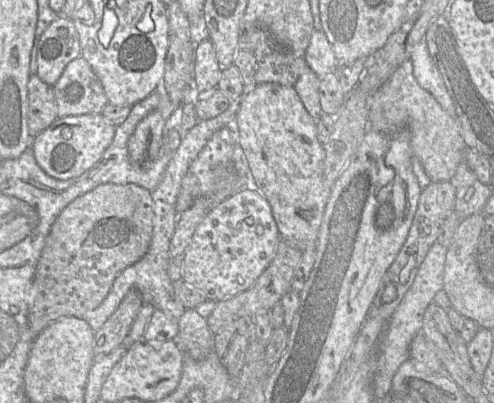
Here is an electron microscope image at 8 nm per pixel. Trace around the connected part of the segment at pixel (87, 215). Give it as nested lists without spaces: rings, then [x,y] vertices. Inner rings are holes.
[[[102,184],[69,203],[53,223],[36,266],[34,303],[28,314],[31,333],[37,336],[59,318],[83,319],[87,312],[97,308],[109,293],[117,275],[148,251],[153,227],[152,192],[137,184]]]

